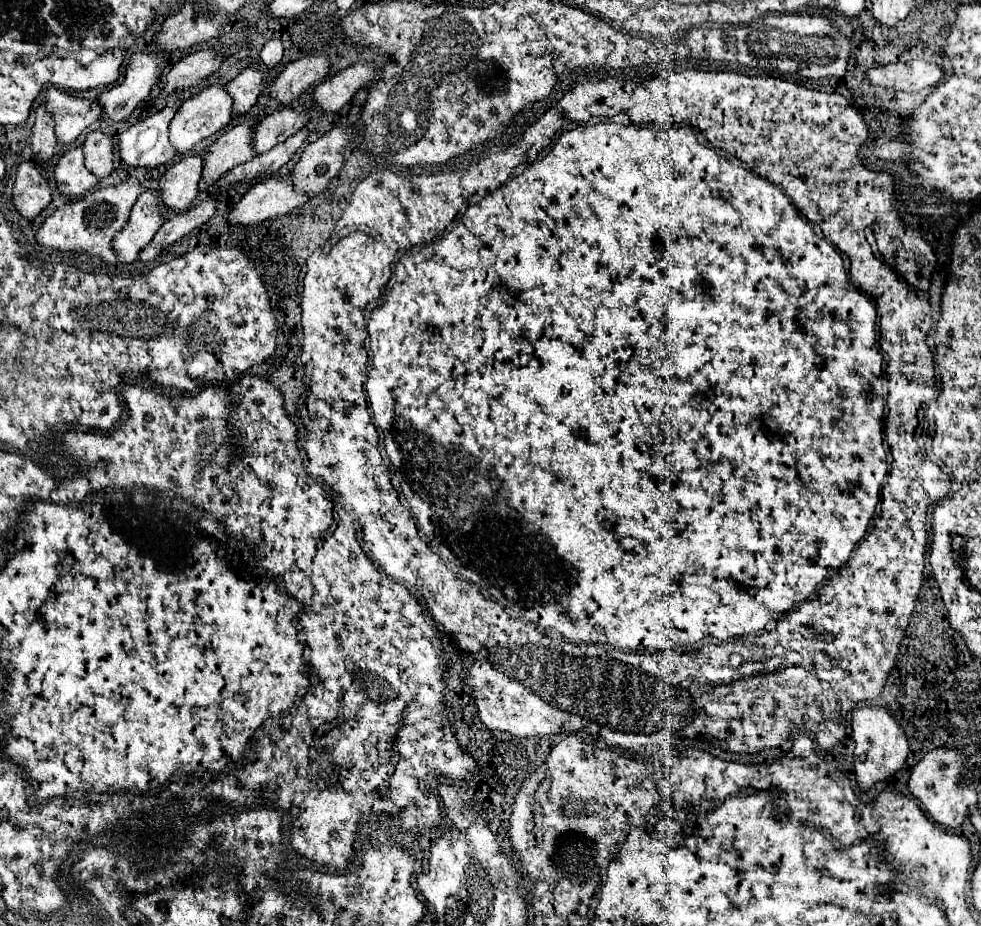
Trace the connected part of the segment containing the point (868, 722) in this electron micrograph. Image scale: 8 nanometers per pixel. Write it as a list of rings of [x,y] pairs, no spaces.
[[[876,705],[858,707],[852,715],[852,739],[856,743],[854,773],[862,789],[868,789],[872,783],[884,781],[890,775],[894,775],[908,757],[908,739],[902,727],[892,717],[892,713],[884,707],[876,707]]]

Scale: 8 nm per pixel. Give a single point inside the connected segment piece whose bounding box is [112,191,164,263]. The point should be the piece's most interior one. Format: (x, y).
(145, 218)

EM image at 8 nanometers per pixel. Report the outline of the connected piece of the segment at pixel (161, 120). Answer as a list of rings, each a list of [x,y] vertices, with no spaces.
[[[180,99],[174,105],[168,105],[120,135],[120,157],[126,165],[156,167],[172,161],[176,149],[170,145],[170,121],[180,107]]]

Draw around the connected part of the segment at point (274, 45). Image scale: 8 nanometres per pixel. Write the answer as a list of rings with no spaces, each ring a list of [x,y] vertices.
[[[268,41],[260,53],[260,59],[268,65],[268,67],[274,67],[280,63],[282,59],[282,47],[280,47],[280,41]]]

